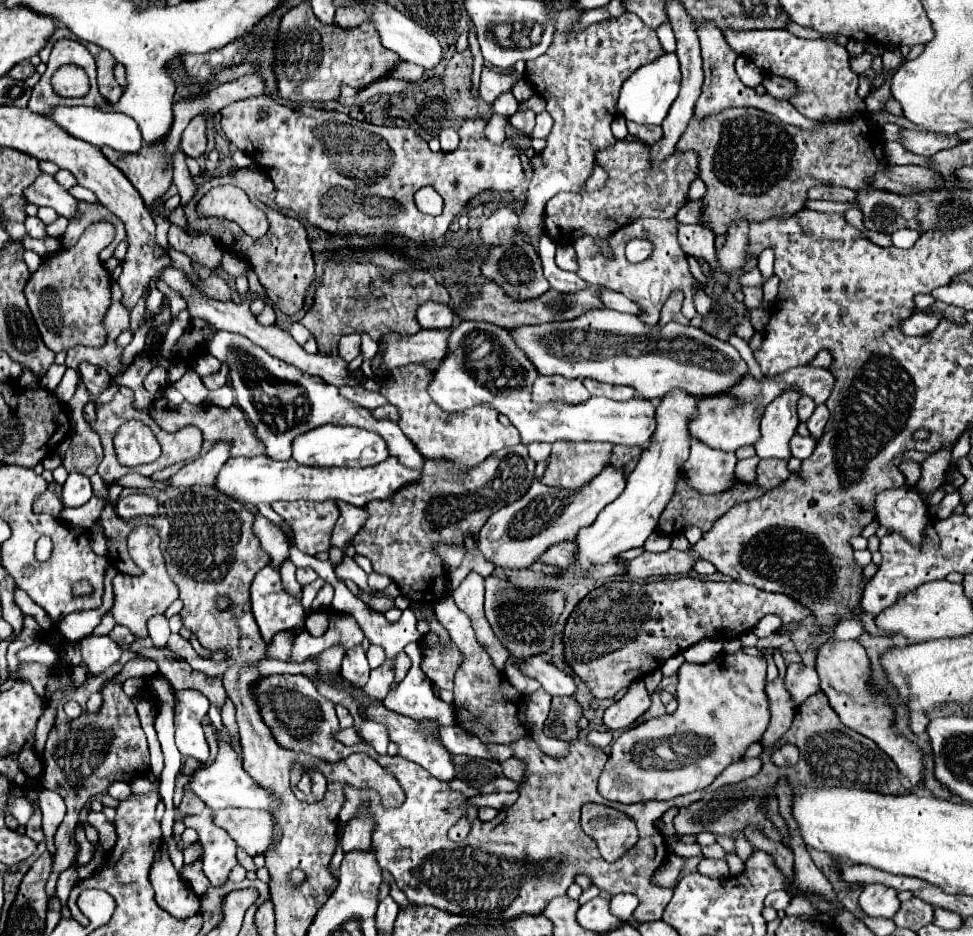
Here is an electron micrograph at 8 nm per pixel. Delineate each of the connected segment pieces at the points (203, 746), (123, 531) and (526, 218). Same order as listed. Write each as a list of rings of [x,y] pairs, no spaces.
[[[177,690],[175,703],[175,743],[182,756],[182,773],[185,758],[195,757],[204,762],[210,755],[201,724],[207,716],[209,700],[197,690]]]
[[[113,504],[105,506],[105,510],[101,512],[99,524],[103,528],[103,536],[107,540],[107,558],[109,562],[115,566],[115,570],[123,572],[123,574],[139,574],[137,564],[131,560],[129,552],[127,552],[127,536],[129,532],[135,528],[135,524],[141,522],[149,522],[147,518],[137,518],[137,520],[121,520],[119,516],[115,516],[113,512]]]
[[[573,8],[559,12],[553,44],[543,56],[527,62],[525,78],[547,100],[547,112],[553,118],[547,148],[541,156],[531,160],[533,176],[529,182],[525,210],[519,220],[519,232],[527,232],[535,238],[541,236],[541,214],[547,200],[559,192],[577,192],[577,184],[581,184],[581,180],[591,172],[595,152],[617,142],[609,124],[617,116],[621,84],[637,68],[663,54],[657,32],[643,24],[637,14],[626,11],[618,19],[595,23],[585,28],[579,38],[561,36],[561,28],[567,28],[577,16],[579,12],[573,12]]]

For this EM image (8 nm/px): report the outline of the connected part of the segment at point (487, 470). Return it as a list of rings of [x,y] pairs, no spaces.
[[[501,452],[491,454],[489,458],[485,458],[485,462],[469,468],[467,472],[459,472],[453,466],[455,466],[453,460],[445,460],[445,458],[441,460],[435,458],[425,462],[419,482],[407,484],[405,488],[401,488],[399,492],[395,492],[385,500],[371,500],[369,504],[365,504],[365,510],[369,516],[367,516],[367,522],[361,526],[361,530],[355,534],[357,554],[367,556],[375,572],[391,576],[391,580],[399,586],[401,594],[413,602],[437,602],[447,590],[445,574],[441,572],[441,560],[433,556],[433,548],[429,548],[429,544],[437,544],[437,542],[463,544],[465,532],[477,534],[481,530],[481,524],[485,524],[485,520],[493,512],[497,512],[499,508],[503,508],[513,500],[519,500],[529,490],[529,484],[533,482],[533,470],[535,470],[533,460],[531,464],[527,464],[525,458],[519,454],[503,456]]]

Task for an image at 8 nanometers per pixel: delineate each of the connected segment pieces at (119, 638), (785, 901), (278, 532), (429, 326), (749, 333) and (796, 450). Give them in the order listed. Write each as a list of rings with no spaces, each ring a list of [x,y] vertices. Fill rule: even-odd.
[[[119,624],[109,632],[109,636],[119,644],[131,644],[135,640],[135,636],[125,626],[119,626]]]
[[[775,890],[775,892],[769,892],[767,898],[765,898],[765,906],[771,906],[775,910],[785,910],[791,902],[791,896],[789,892],[785,890]]]
[[[255,512],[255,520],[253,520],[253,534],[259,538],[261,548],[269,554],[271,558],[271,566],[281,568],[285,560],[289,560],[289,550],[293,546],[291,536],[279,528],[277,524],[273,524],[271,520],[267,520],[263,514]]]
[[[429,302],[429,304],[423,304],[417,310],[417,322],[425,330],[443,330],[443,328],[449,328],[453,324],[453,320],[455,320],[455,314],[453,314],[451,304]]]
[[[745,318],[741,324],[737,324],[737,326],[735,326],[735,334],[737,334],[739,338],[743,338],[745,342],[749,342],[749,340],[753,338],[755,330],[753,330],[753,324],[749,322],[749,318]]]
[[[795,434],[791,440],[789,440],[789,448],[791,448],[791,454],[799,460],[805,460],[805,456],[809,456],[815,448],[815,440],[813,438],[803,438],[799,434]]]

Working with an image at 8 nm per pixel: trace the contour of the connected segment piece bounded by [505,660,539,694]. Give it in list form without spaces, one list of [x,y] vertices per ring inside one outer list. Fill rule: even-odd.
[[[507,660],[507,664],[505,664],[505,676],[507,676],[509,684],[511,684],[515,690],[519,690],[521,694],[533,694],[533,692],[539,688],[537,680],[521,674],[519,668],[517,668],[513,662],[509,662],[509,660]]]

